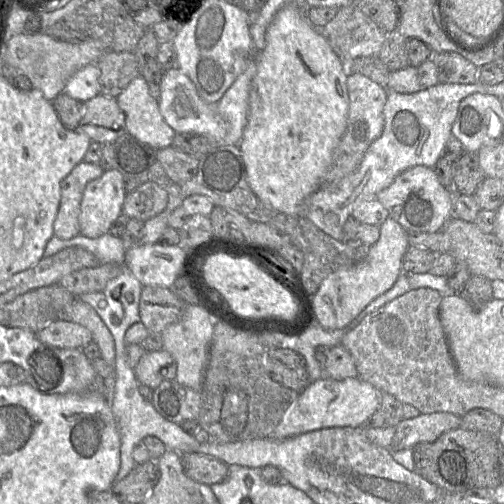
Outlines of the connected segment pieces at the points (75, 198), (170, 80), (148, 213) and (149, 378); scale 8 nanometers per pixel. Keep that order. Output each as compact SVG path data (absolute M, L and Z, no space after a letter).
M82 161L61 182L60 206L53 225L54 236L67 240L80 234L79 216L86 185L104 172L100 164Z
M178 67L164 72L158 106L163 118L176 133L198 134L205 136L212 144L223 144L227 123L217 111L217 104L204 101L194 83Z
M150 180L127 194L123 213L130 219L146 222L162 213L167 207L168 200L168 191Z
M166 350L149 351L142 356L134 368L137 381L156 389L165 380L176 379L177 364Z

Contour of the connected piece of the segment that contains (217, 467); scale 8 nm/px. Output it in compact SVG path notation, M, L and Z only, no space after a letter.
M197 452L181 454L186 475L206 485L223 482L228 476L228 465L218 458Z

